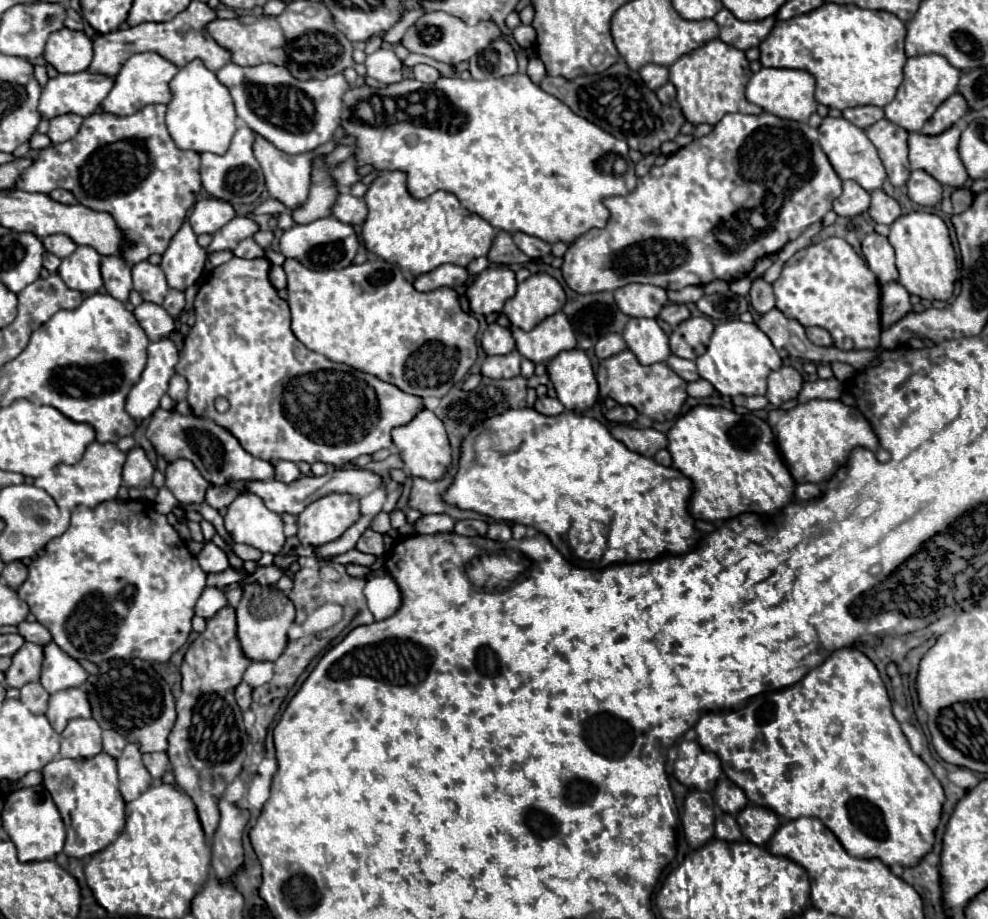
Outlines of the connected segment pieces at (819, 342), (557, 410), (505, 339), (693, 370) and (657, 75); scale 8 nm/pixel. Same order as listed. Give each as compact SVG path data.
M817 326L807 328L807 338L809 338L815 346L831 346L831 344L833 344L829 332L823 330L823 328L817 328Z
M545 396L545 398L537 398L537 400L535 400L535 410L541 412L541 414L547 414L547 416L557 416L557 414L561 414L565 408L563 408L563 404L561 404L559 400Z
M489 324L487 330L483 332L481 346L489 356L509 354L515 348L515 340L513 340L513 336L511 336L511 332L507 328L503 328L499 324Z
M669 356L667 358L667 366L677 372L683 380L687 382L693 382L693 380L699 380L699 374L697 374L697 366L693 360L685 360L685 358L677 358L677 356Z
M647 64L639 70L643 82L651 88L651 90L657 90L661 88L667 80L669 80L669 70L663 68L663 66L657 66L657 64Z

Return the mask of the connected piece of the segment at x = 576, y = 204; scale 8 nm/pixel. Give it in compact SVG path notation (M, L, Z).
M511 74L509 78L491 78L491 80L463 80L463 78L447 78L441 76L437 82L433 84L425 84L419 82L415 78L403 78L401 82L389 84L385 88L371 88L367 84L363 86L351 86L345 94L343 94L343 112L341 112L341 126L345 130L345 136L355 138L355 164L357 164L357 174L359 176L367 176L369 172L405 172L407 174L407 190L413 198L421 200L431 196L437 190L445 190L451 192L459 198L461 206L467 208L473 214L479 214L483 220L487 220L491 226L505 230L509 234L515 232L525 232L525 234L533 234L549 244L553 242L575 242L581 234L585 234L591 228L603 228L609 220L609 210L605 206L605 200L611 196L625 196L629 194L635 184L637 184L637 176L635 176L635 164L629 158L629 146L627 142L613 138L613 134L601 130L599 126L595 126L593 122L573 114L573 110L569 110L569 106L565 106L561 100L553 98L551 94L545 94L545 90L541 90L541 86L533 84L531 78L527 74Z

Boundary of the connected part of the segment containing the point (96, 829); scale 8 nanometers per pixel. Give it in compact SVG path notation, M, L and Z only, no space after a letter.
M101 752L91 760L53 760L43 768L45 788L51 792L61 818L65 822L67 838L63 852L73 858L87 858L109 846L125 826L125 800L119 792L115 760Z

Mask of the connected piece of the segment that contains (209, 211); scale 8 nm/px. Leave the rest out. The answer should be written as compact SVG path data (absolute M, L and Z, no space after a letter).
M205 198L193 206L189 224L197 236L199 234L215 234L219 228L223 228L233 218L235 218L235 210L229 202Z

